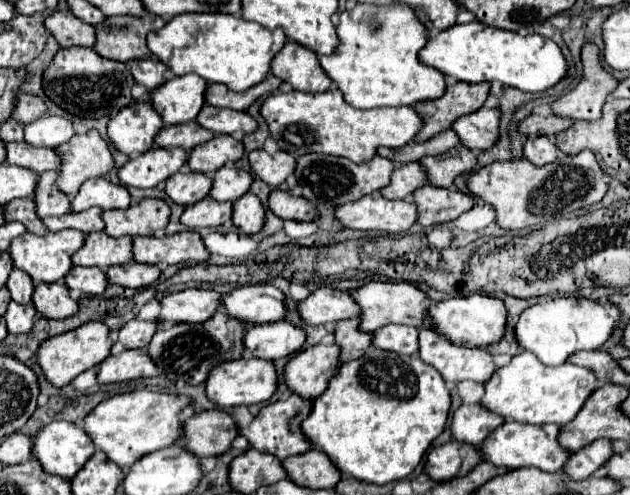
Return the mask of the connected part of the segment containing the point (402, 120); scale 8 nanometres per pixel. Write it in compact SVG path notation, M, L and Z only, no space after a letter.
M338 88L316 94L300 90L292 90L288 94L270 94L264 100L260 112L270 126L270 134L278 140L280 150L286 150L294 156L308 152L344 156L356 164L370 162L380 146L406 146L424 128L422 116L416 114L412 106L358 110L344 100Z

